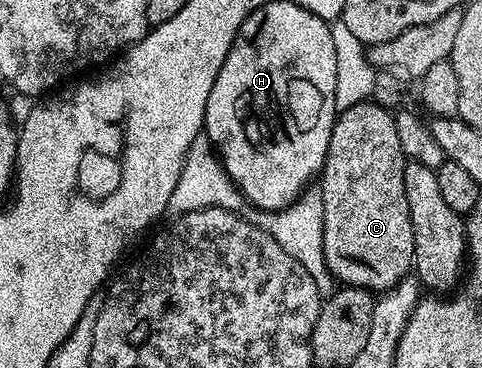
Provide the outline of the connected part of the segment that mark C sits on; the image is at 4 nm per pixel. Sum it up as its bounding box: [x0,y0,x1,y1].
[317,101,415,293]

